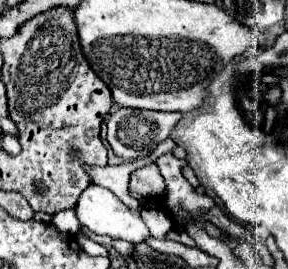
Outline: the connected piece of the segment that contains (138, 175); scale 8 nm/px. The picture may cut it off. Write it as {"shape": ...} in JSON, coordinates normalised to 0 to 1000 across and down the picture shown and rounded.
{"shape":[[[524,602],[524,610],[483,625],[483,632],[469,632],[455,647],[448,714],[490,758],[503,758],[510,743],[531,743],[531,736],[545,736],[545,729],[566,721],[566,654],[552,639],[545,602]]]}

